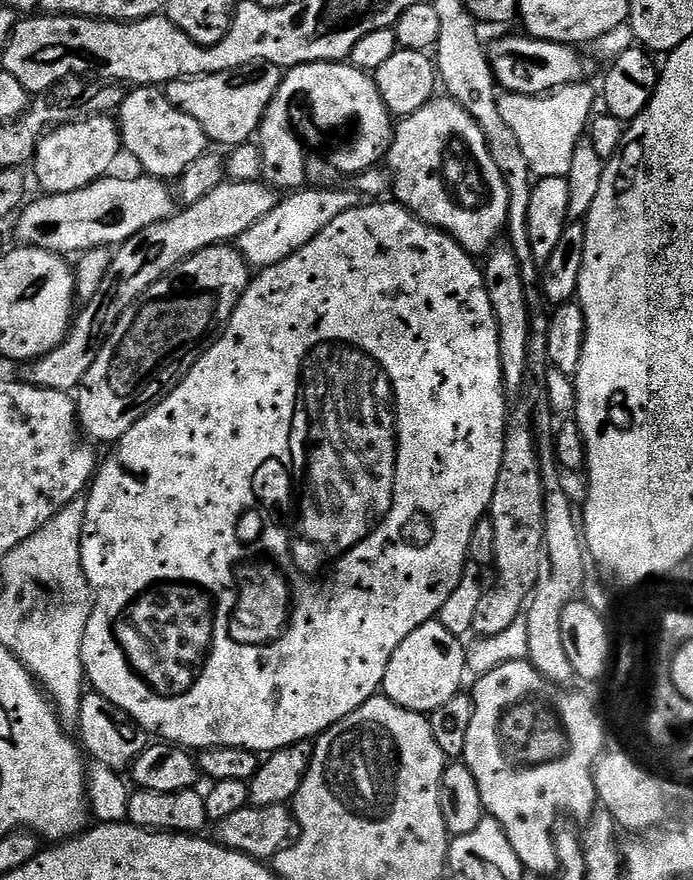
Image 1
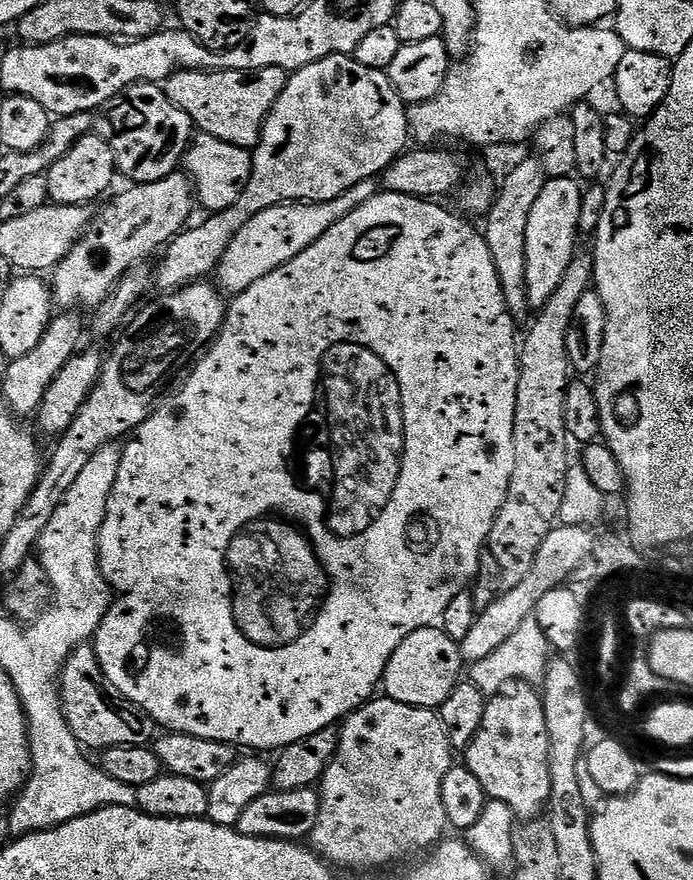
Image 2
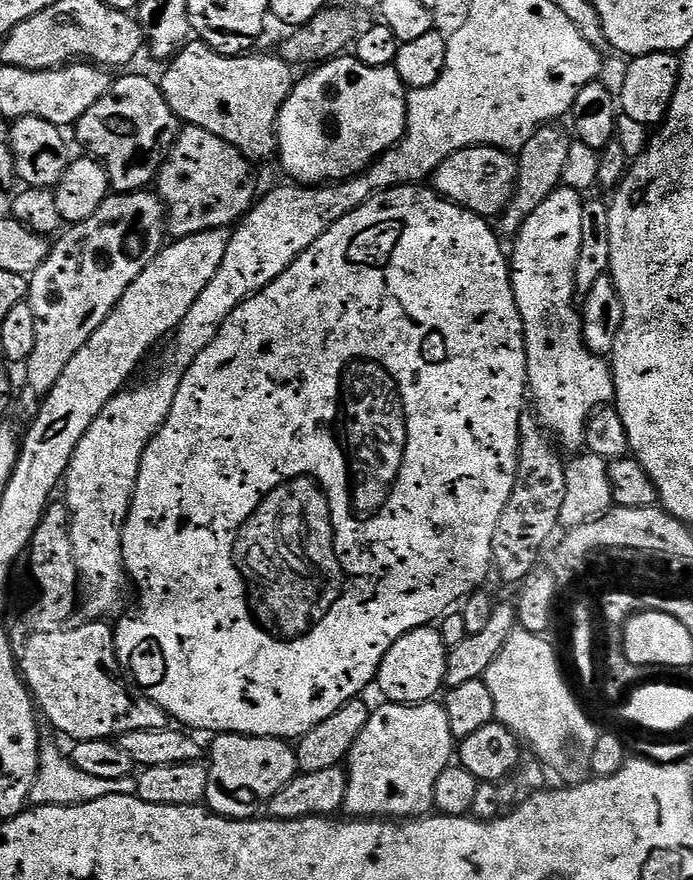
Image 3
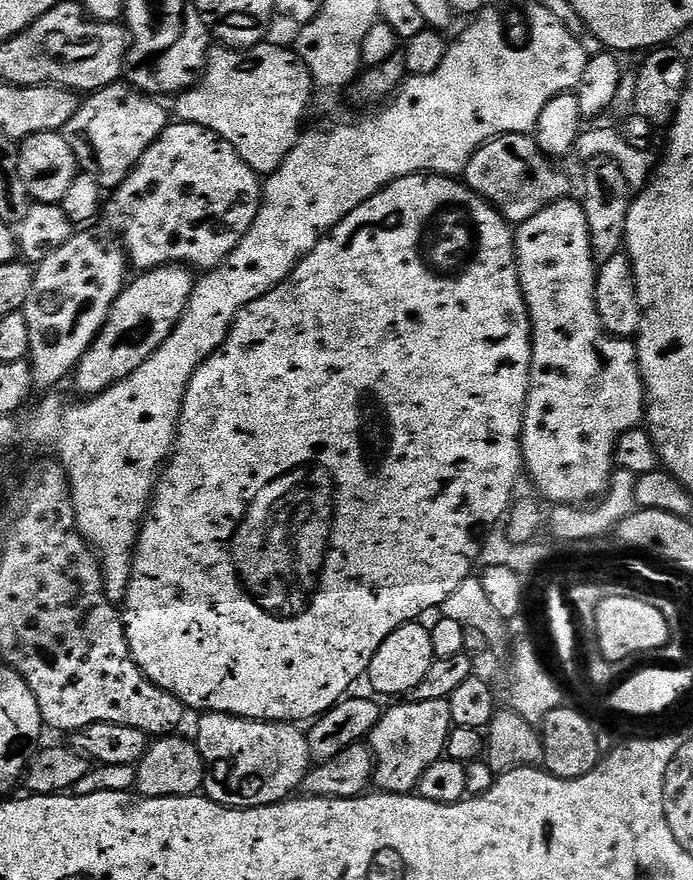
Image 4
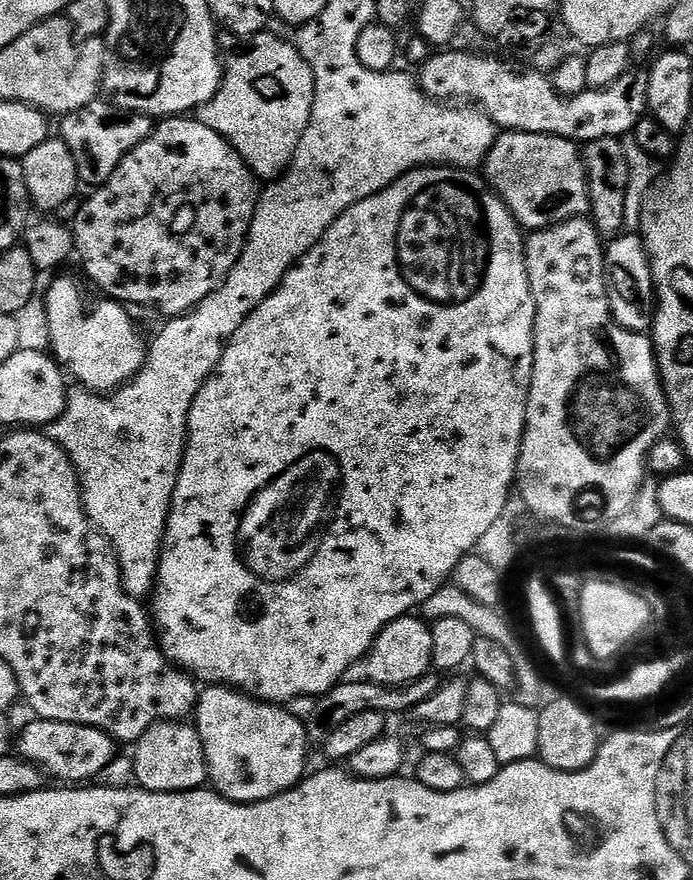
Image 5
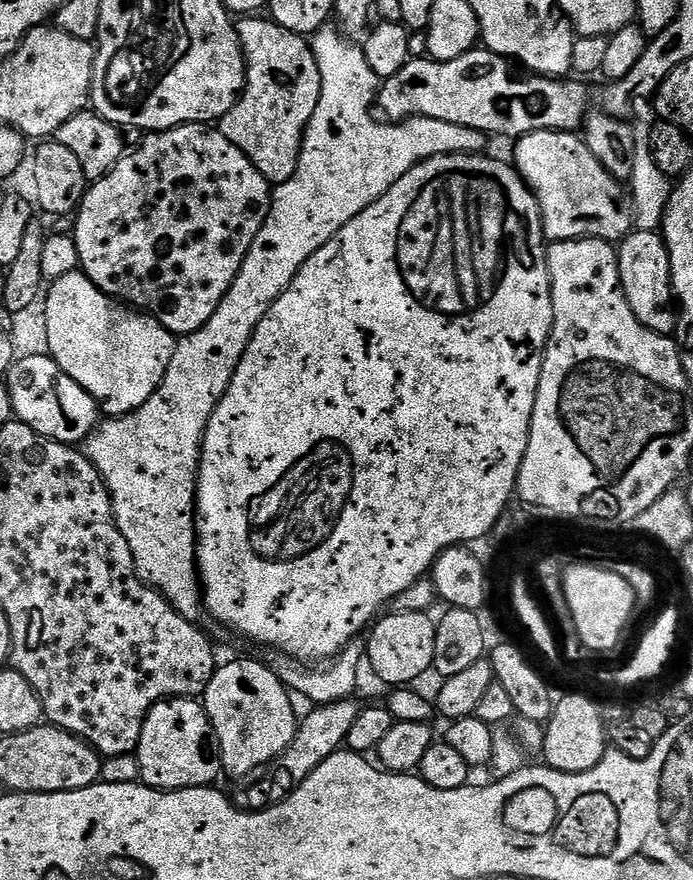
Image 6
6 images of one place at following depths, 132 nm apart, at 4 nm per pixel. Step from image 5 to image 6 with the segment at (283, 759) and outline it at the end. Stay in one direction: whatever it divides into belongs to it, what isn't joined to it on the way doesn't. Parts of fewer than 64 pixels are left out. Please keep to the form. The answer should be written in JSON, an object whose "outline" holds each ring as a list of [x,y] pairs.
{"outline":[[[232,660],[217,667],[206,686],[202,703],[212,723],[221,769],[227,775],[229,772],[232,778],[249,776],[288,749],[298,723],[298,711],[291,699],[289,689],[269,665],[267,668],[256,660]]]}

